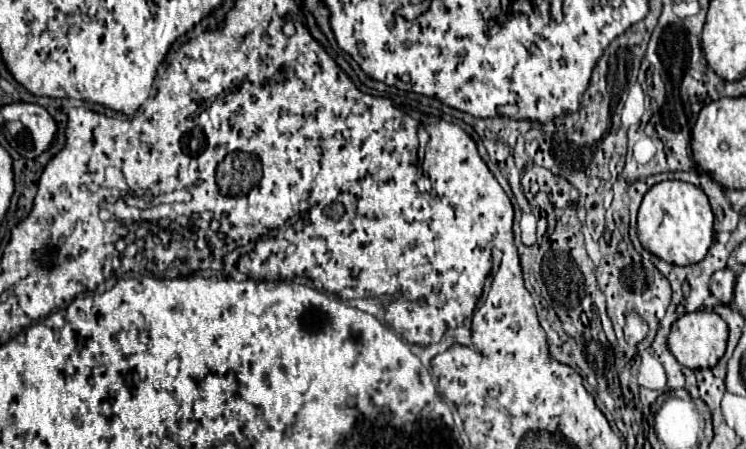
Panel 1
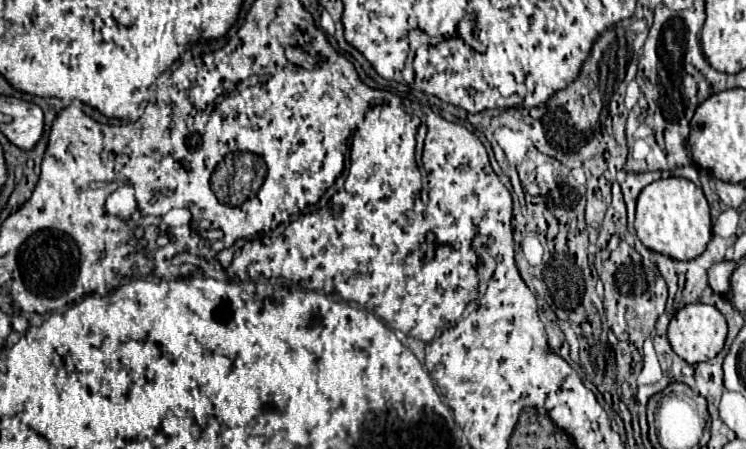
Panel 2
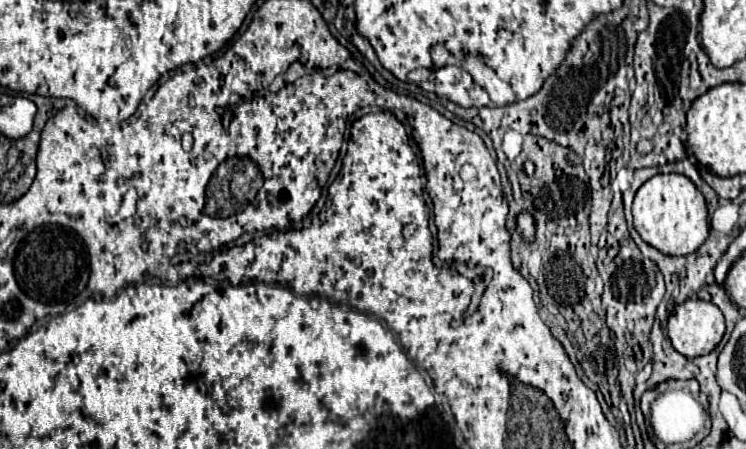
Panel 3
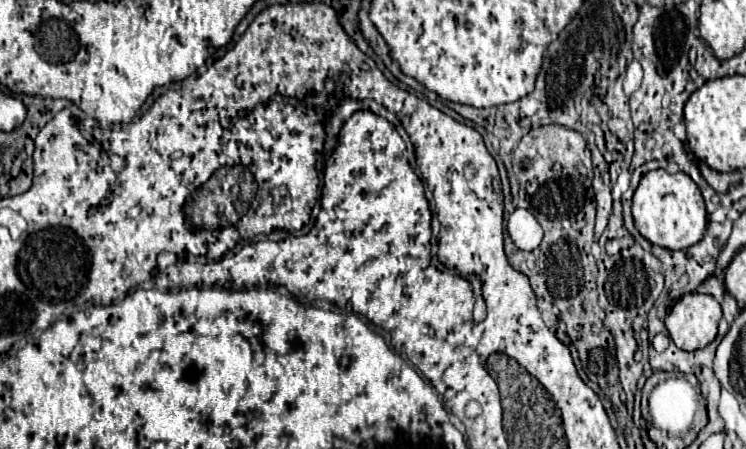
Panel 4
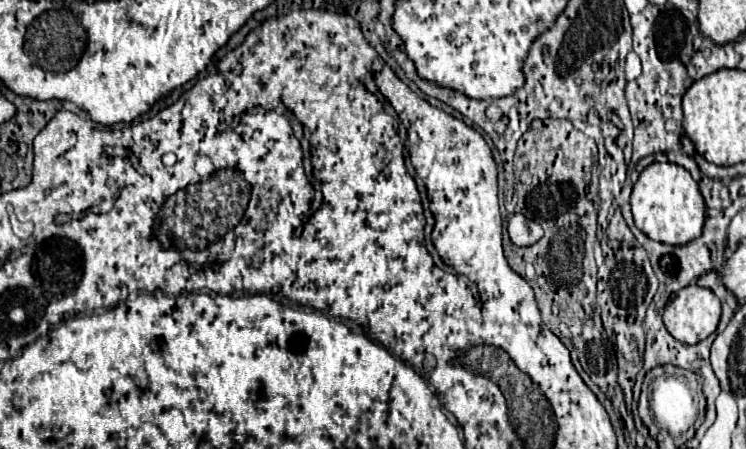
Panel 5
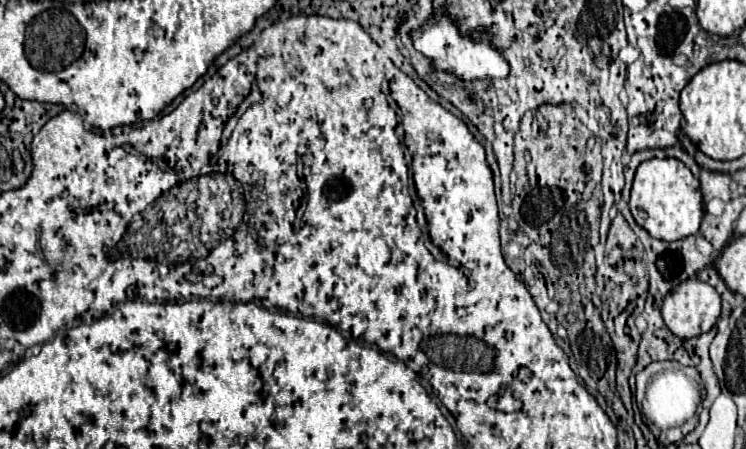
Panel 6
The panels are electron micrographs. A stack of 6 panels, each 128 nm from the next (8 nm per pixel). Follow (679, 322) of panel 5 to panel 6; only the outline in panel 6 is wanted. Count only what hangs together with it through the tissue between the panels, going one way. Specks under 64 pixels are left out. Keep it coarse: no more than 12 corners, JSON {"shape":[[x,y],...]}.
{"shape":[[698,278],[666,294],[662,318],[678,338],[708,332],[718,292]]}

